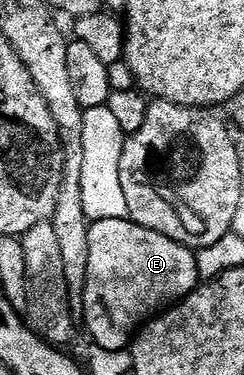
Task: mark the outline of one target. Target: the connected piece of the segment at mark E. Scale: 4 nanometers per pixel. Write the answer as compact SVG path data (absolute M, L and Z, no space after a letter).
M107 218L92 221L89 225L89 245L91 258L87 261L83 319L93 335L92 343L103 350L128 349L146 321L156 317L174 301L184 300L198 287L197 252L163 234L155 234L155 230L147 230L130 219Z

